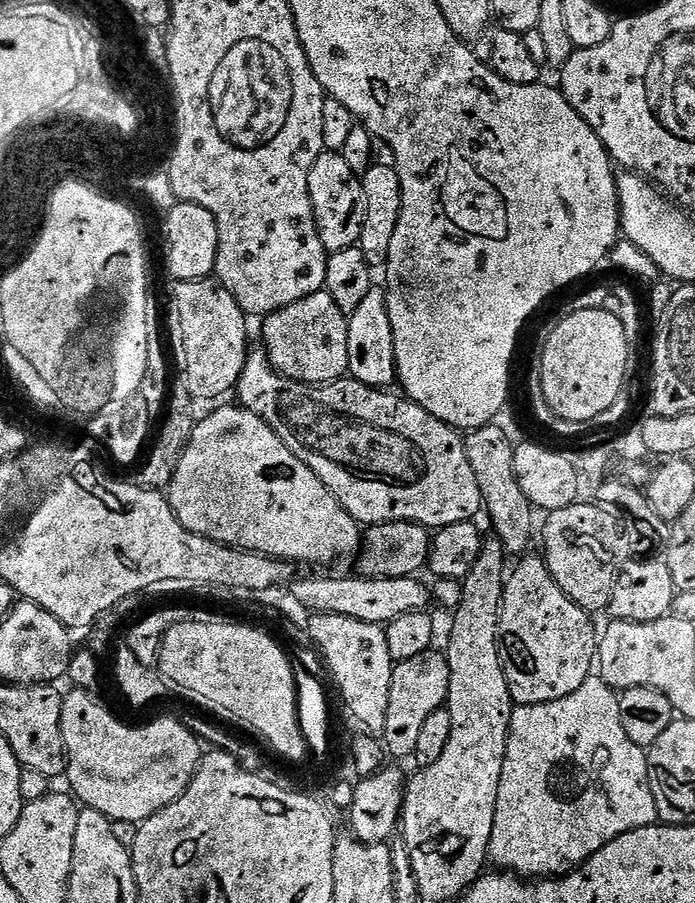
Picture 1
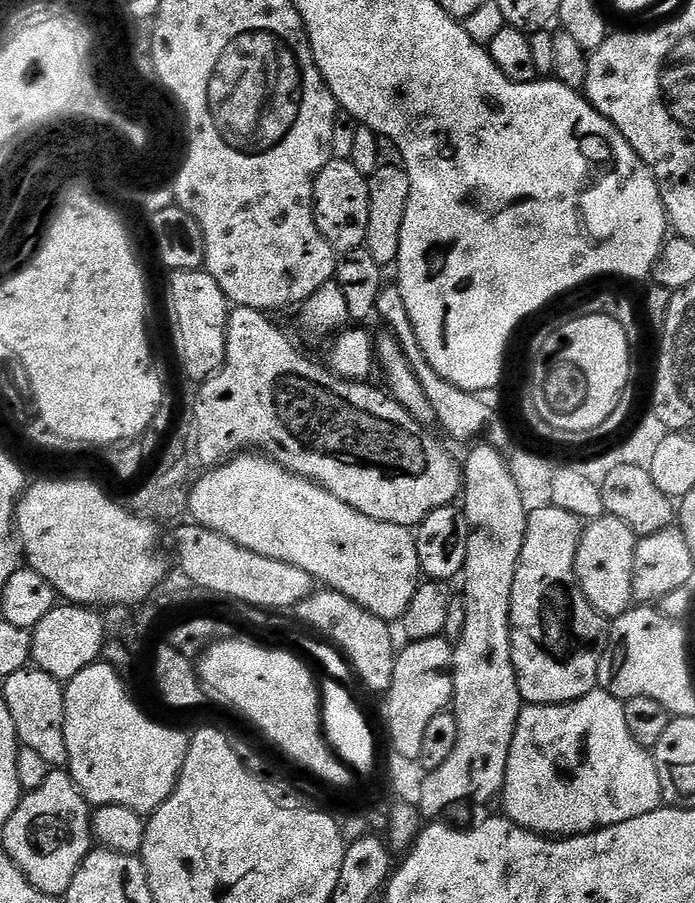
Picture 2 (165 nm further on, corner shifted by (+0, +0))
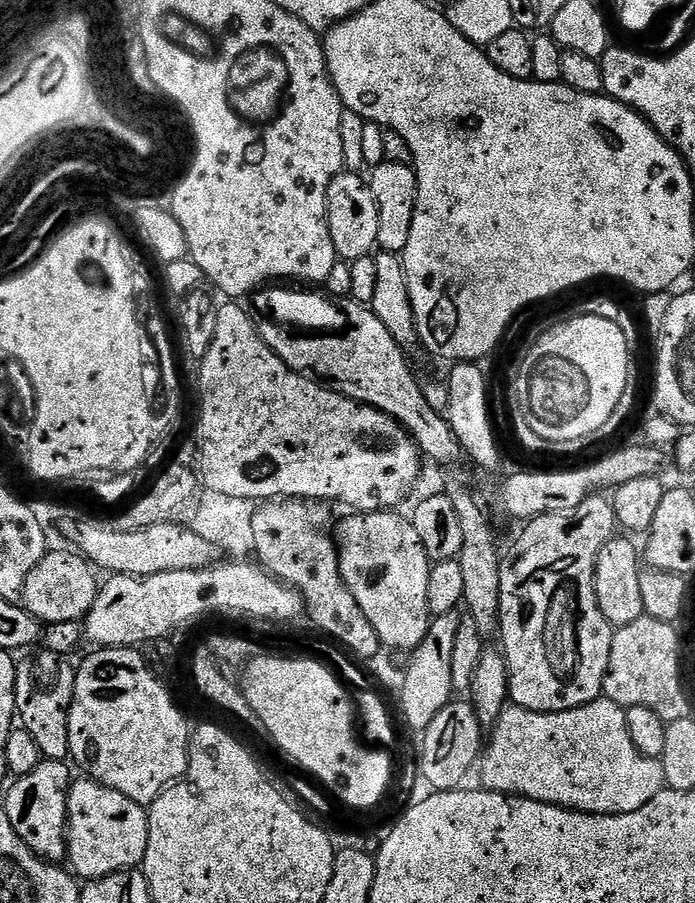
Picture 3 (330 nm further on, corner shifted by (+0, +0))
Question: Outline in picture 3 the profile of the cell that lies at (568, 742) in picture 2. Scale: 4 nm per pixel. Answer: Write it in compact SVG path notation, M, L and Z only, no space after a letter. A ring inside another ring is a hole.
M607 698L561 712L531 712L515 706L505 707L504 713L491 725L478 764L478 776L479 772L480 780L484 783L481 785L487 791L525 796L528 800L603 816L634 814L634 810L642 810L646 802L650 802L666 787L663 763L642 754L638 746L634 746L626 726L626 709Z

